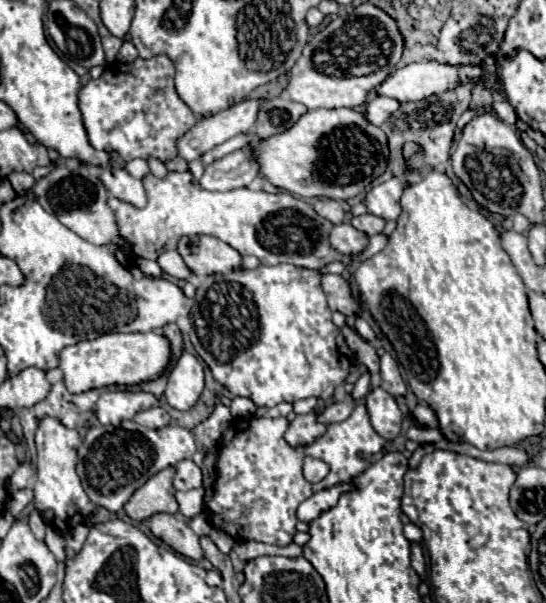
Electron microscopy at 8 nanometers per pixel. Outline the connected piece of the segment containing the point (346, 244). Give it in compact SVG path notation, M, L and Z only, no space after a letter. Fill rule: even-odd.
M342 222L334 226L330 234L330 246L342 254L358 256L368 246L368 234L354 228L350 222Z

